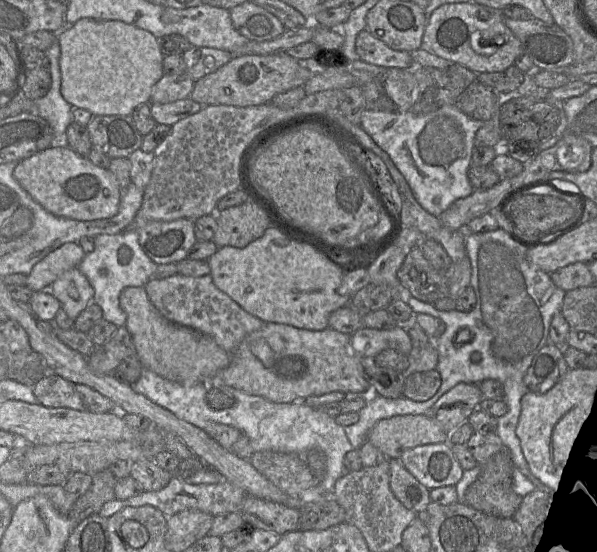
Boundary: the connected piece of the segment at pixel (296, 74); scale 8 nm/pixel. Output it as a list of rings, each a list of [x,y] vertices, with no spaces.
[[[286,53],[270,55],[234,55],[229,62],[219,67],[217,70],[195,81],[189,98],[202,106],[229,105],[247,107],[261,105],[271,102],[276,94],[302,86],[315,74],[317,73],[313,73],[309,68],[301,66],[298,60]]]

